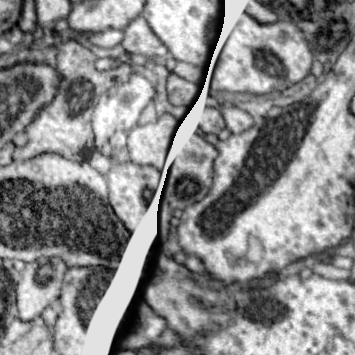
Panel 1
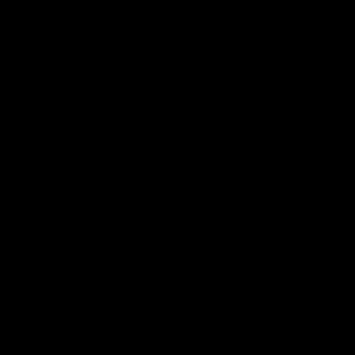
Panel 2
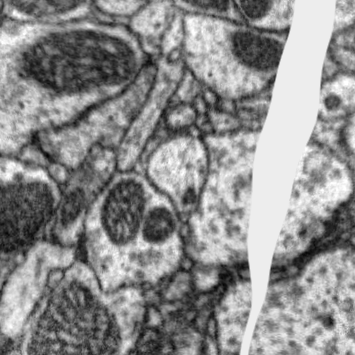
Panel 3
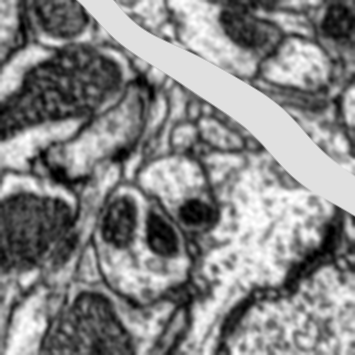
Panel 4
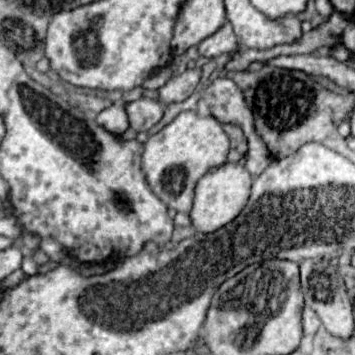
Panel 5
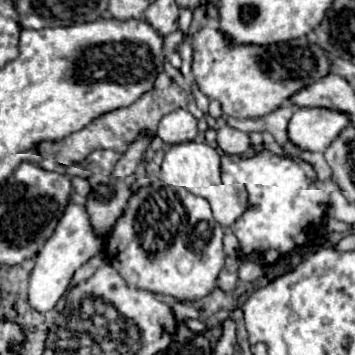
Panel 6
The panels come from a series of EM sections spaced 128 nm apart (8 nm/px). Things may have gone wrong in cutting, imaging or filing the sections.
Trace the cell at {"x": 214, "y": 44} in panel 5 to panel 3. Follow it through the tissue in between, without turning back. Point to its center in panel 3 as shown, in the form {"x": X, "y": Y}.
{"x": 155, "y": 19}

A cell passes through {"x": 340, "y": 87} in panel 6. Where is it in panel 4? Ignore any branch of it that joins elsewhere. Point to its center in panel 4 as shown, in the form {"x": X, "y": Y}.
{"x": 303, "y": 65}

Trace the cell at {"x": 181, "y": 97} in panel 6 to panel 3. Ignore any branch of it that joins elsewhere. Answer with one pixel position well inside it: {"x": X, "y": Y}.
{"x": 106, "y": 126}

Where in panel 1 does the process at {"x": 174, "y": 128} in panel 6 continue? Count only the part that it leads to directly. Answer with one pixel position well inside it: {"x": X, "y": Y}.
{"x": 211, "y": 121}

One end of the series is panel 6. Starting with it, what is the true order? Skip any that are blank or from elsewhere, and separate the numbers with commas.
6, 3, 4, 1, 5

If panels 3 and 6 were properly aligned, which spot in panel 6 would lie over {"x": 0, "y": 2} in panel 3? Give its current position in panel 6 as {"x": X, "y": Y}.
{"x": 18, "y": 6}

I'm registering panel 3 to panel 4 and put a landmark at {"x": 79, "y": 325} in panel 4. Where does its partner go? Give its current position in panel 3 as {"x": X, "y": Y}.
{"x": 65, "y": 306}

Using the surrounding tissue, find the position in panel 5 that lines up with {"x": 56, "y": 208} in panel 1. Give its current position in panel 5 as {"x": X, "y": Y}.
{"x": 301, "y": 207}

